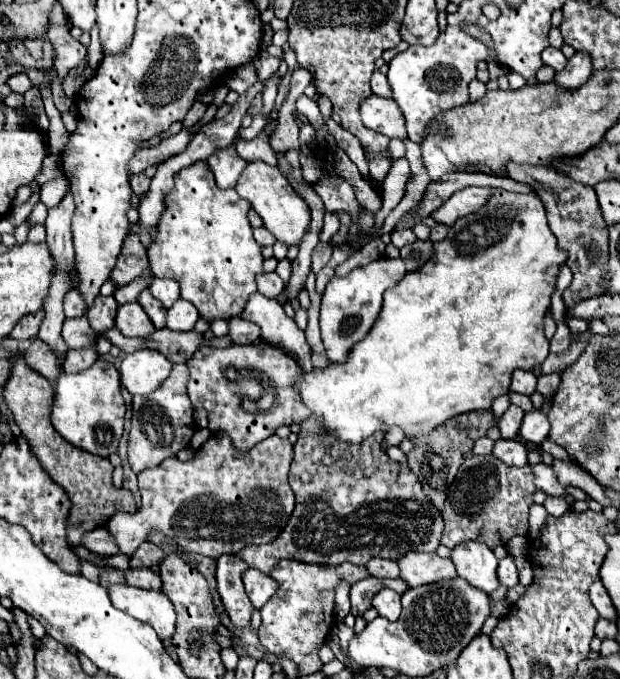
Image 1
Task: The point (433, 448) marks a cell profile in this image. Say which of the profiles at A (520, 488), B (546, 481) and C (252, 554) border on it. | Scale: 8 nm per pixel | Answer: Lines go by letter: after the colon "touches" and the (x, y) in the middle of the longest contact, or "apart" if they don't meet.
A: touches (452, 481)
B: apart
C: touches (422, 488)

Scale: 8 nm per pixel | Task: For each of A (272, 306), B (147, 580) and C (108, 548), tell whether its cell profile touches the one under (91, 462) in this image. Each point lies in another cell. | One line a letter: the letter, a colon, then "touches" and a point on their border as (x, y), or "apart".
A: apart
B: apart
C: touches (90, 531)

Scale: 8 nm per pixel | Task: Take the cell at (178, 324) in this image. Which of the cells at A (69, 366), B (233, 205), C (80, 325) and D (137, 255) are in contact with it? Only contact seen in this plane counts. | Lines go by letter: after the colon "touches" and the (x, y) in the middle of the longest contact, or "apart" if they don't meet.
A: apart
B: touches (192, 304)
C: apart
D: apart

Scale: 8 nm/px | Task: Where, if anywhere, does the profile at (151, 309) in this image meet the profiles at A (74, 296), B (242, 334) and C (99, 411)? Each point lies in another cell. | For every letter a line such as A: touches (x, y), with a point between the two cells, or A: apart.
A: apart
B: apart
C: apart

